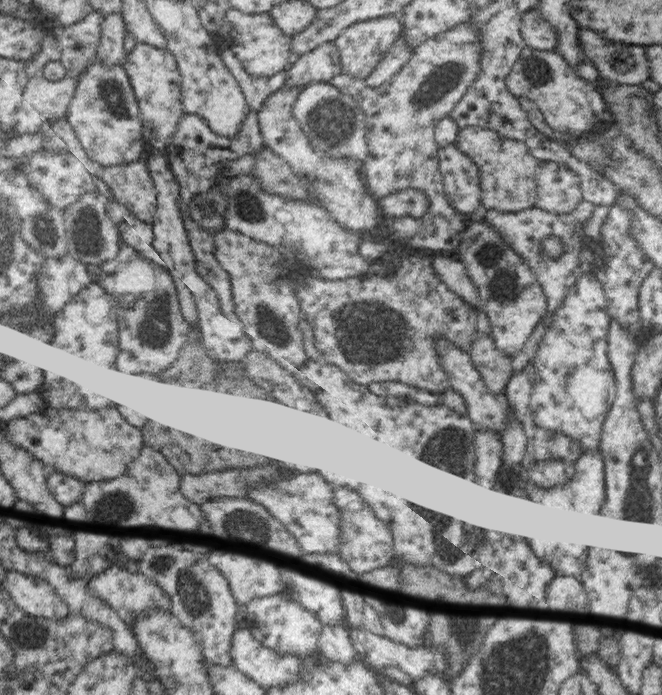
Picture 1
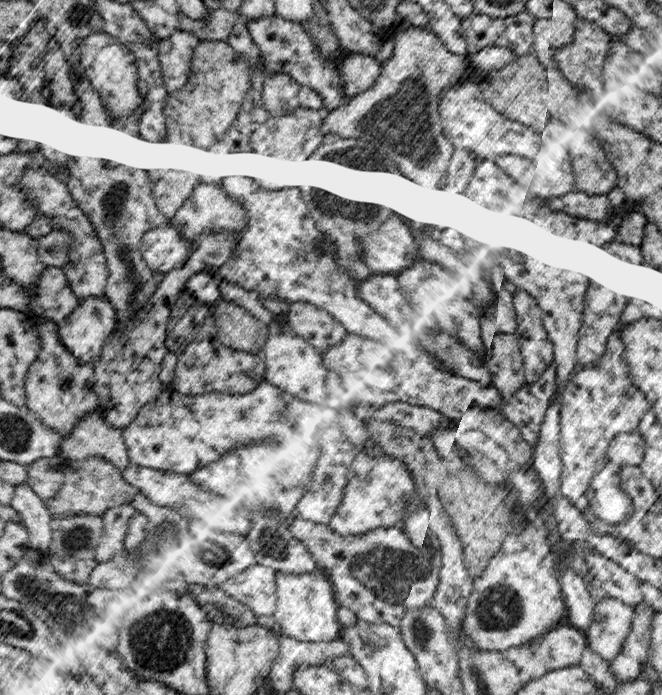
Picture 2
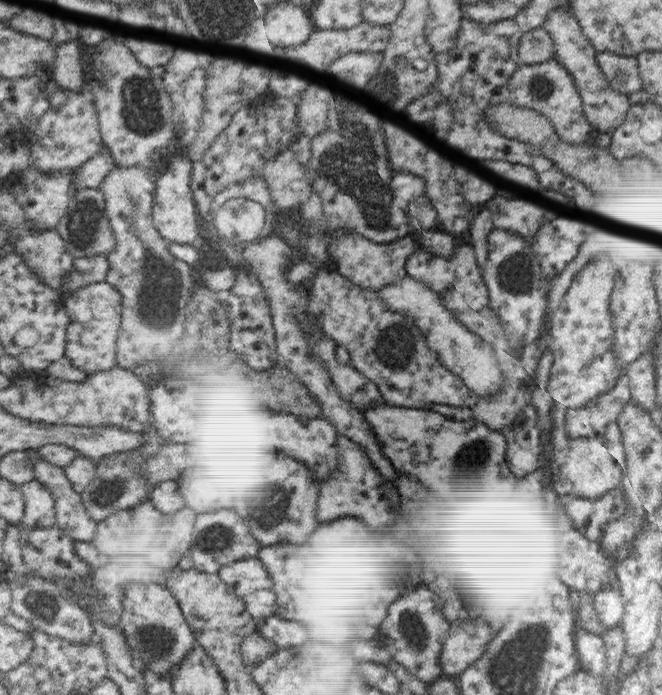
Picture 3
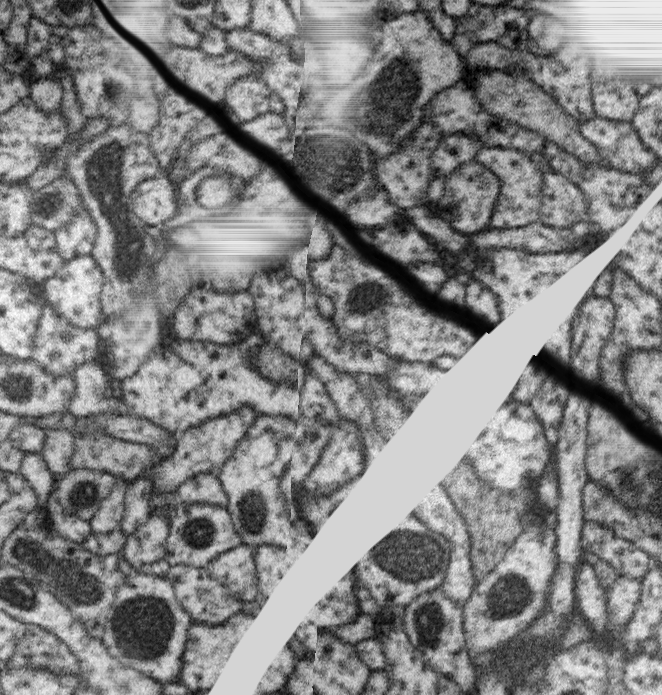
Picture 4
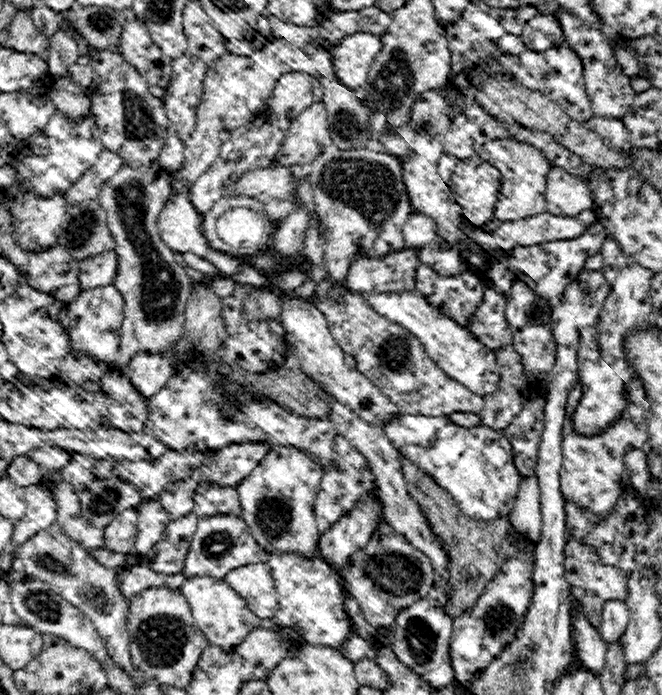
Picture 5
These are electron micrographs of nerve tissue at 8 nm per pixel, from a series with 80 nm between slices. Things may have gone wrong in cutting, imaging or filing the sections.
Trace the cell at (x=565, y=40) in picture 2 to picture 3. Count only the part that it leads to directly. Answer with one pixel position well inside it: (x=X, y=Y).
(x=536, y=47)

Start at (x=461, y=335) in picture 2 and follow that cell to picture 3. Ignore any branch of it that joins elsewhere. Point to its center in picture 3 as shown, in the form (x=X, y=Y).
(x=441, y=275)

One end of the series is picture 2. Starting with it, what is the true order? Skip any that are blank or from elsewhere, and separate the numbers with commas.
2, 4, 5, 3, 1

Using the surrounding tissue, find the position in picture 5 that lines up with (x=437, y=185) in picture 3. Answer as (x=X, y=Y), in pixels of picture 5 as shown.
(x=451, y=229)

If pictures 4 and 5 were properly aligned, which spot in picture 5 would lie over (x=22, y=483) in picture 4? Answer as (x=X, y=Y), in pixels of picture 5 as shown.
(x=40, y=496)

